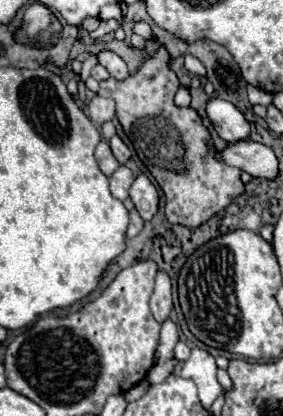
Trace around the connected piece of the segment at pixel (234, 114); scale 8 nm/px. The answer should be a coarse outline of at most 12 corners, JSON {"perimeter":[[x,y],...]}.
{"perimeter":[[208,99],[206,115],[216,133],[234,143],[248,139],[244,115],[224,99]]}

